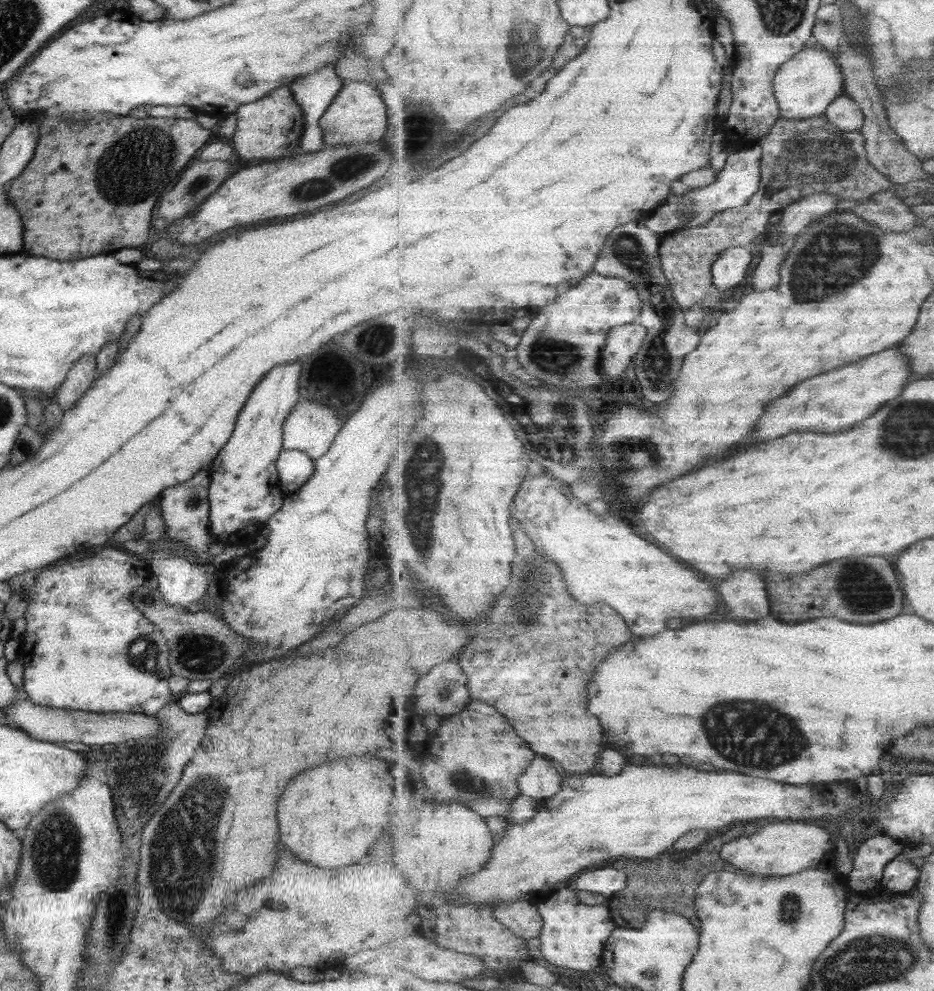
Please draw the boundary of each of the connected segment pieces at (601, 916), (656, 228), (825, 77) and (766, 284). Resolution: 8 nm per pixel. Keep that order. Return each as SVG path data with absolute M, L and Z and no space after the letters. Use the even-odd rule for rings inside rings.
M562 888L553 892L546 900L537 904L544 918L541 933L541 952L544 958L555 966L571 968L591 974L601 970L608 938L616 930L608 902L585 905L573 890Z
M759 142L729 152L725 166L717 172L713 184L689 188L683 196L668 196L661 208L647 220L647 228L653 228L653 232L656 232L659 238L663 238L673 231L704 225L723 211L744 207L760 190L762 158L764 158L764 150Z
M819 46L806 47L787 63L782 64L776 74L777 100L780 102L784 119L806 119L812 116L825 115L832 102L845 94L845 79L842 68L835 56Z
M777 242L763 245L759 264L752 272L751 290L771 290L781 282L781 265L785 262L784 246Z

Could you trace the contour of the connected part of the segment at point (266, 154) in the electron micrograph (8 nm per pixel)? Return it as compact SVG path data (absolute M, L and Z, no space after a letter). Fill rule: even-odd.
M290 85L283 86L267 93L267 96L255 102L242 104L234 112L236 127L228 143L234 152L249 160L249 158L291 157L300 146L301 133L304 131L304 116L298 104L293 100Z

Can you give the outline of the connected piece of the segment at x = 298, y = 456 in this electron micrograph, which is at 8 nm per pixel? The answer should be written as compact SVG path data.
M281 450L276 460L278 486L284 494L295 492L314 471L314 461L298 450Z

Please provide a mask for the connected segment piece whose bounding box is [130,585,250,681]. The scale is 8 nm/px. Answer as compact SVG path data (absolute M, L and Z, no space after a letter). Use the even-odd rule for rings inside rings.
M139 585L130 594L131 604L152 622L165 637L169 651L167 660L173 675L187 680L216 681L229 673L248 649L250 642L238 632L232 631L223 619L217 619L213 610L189 613L180 606L165 602L158 589Z

